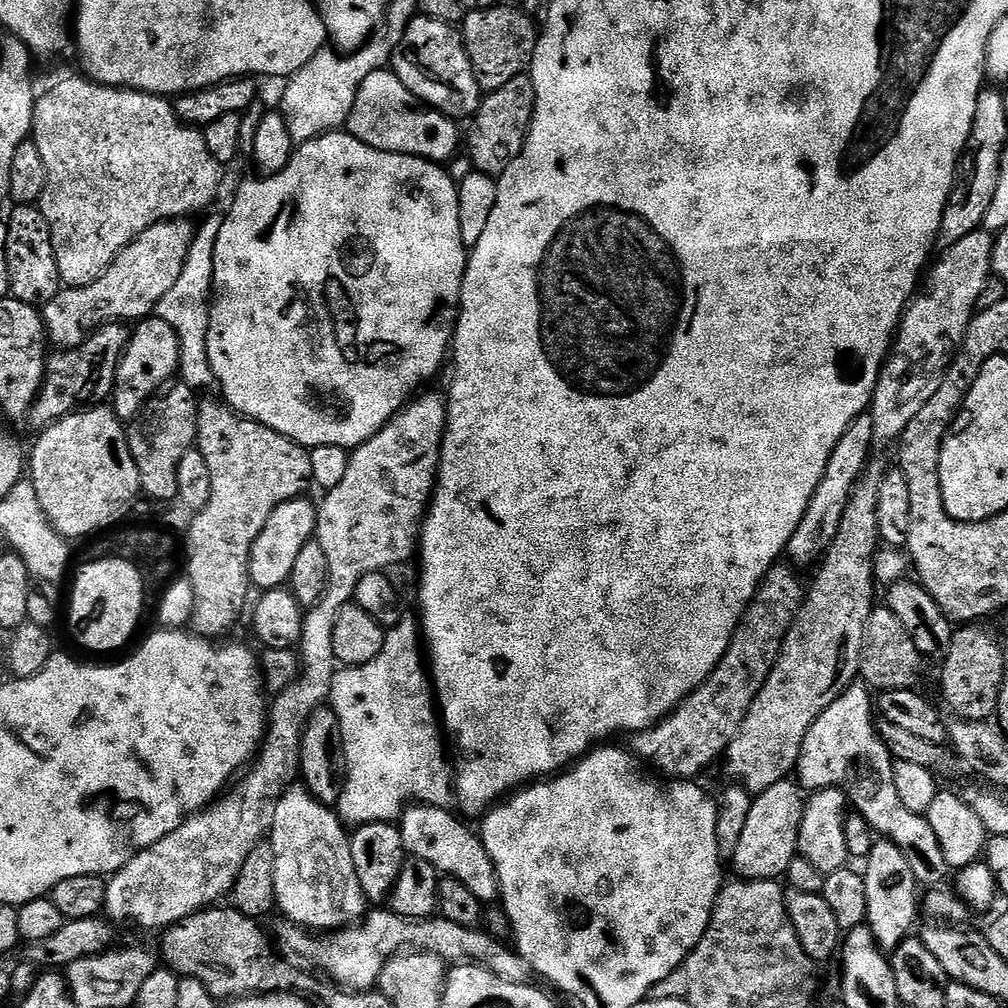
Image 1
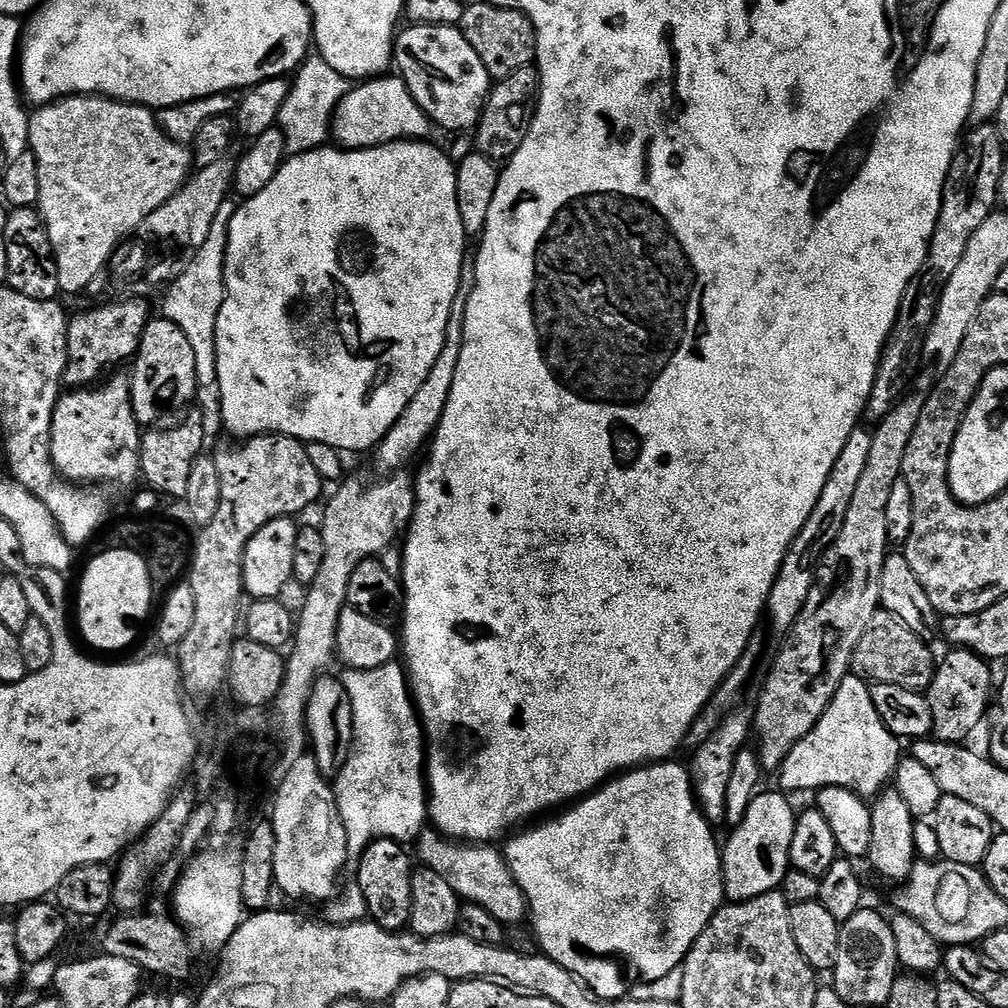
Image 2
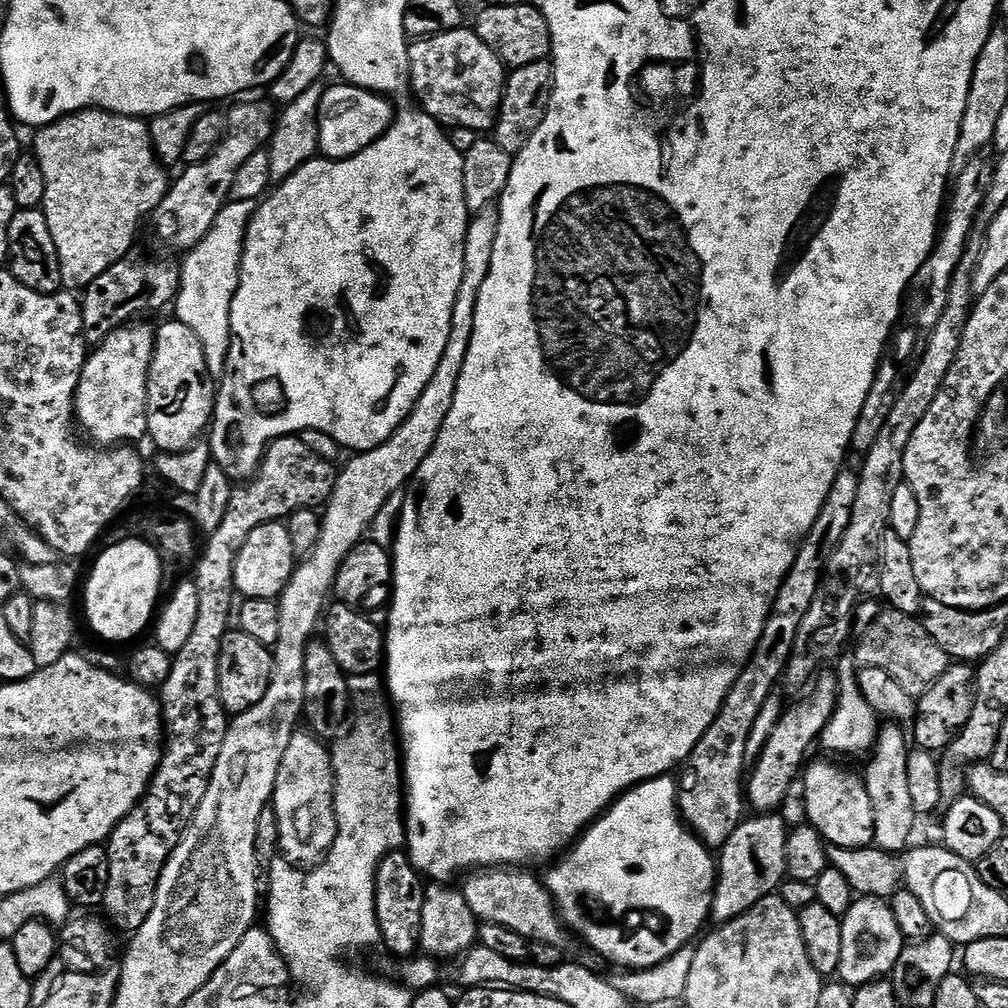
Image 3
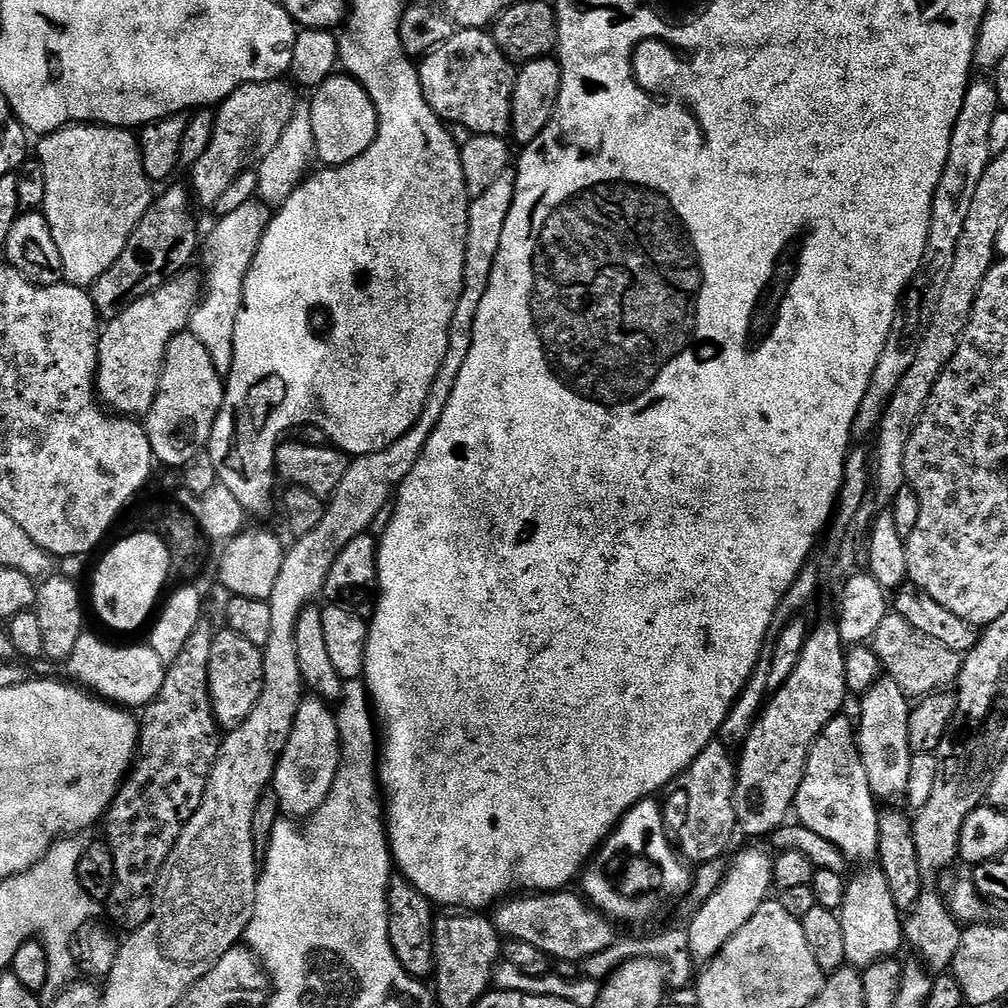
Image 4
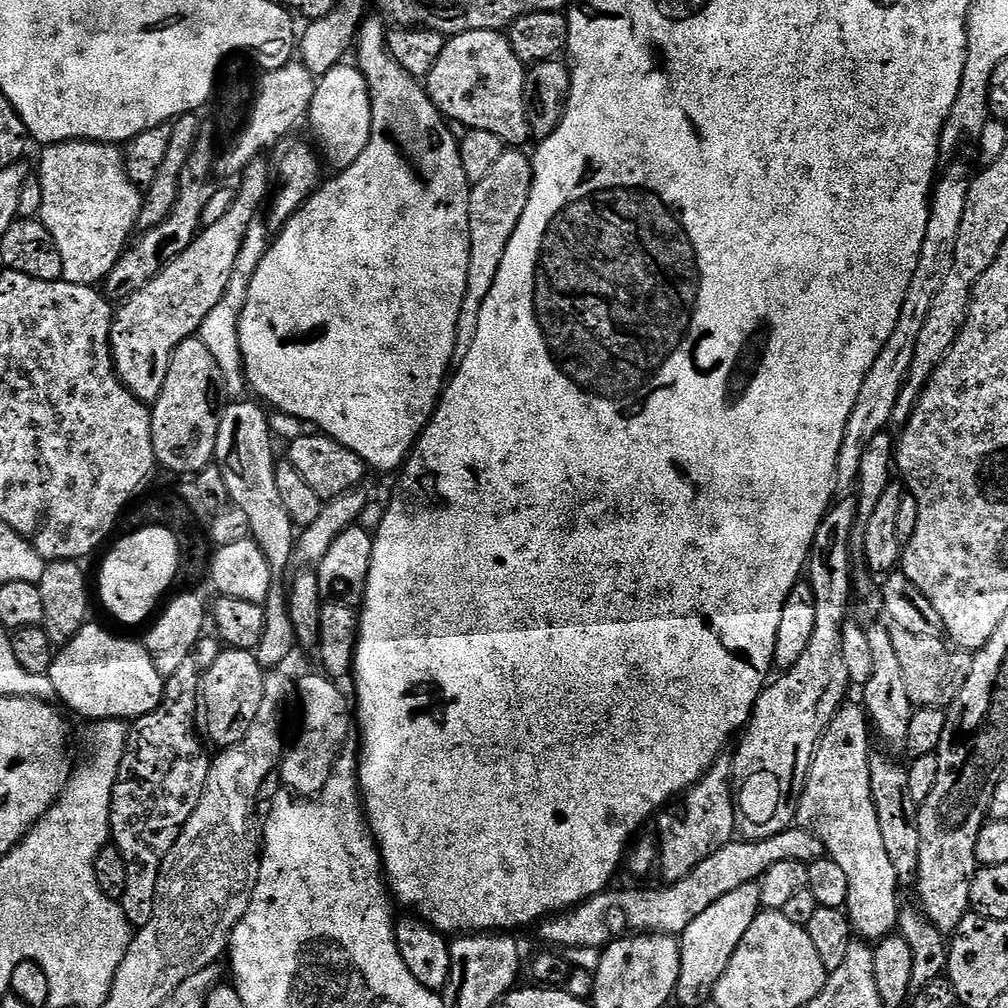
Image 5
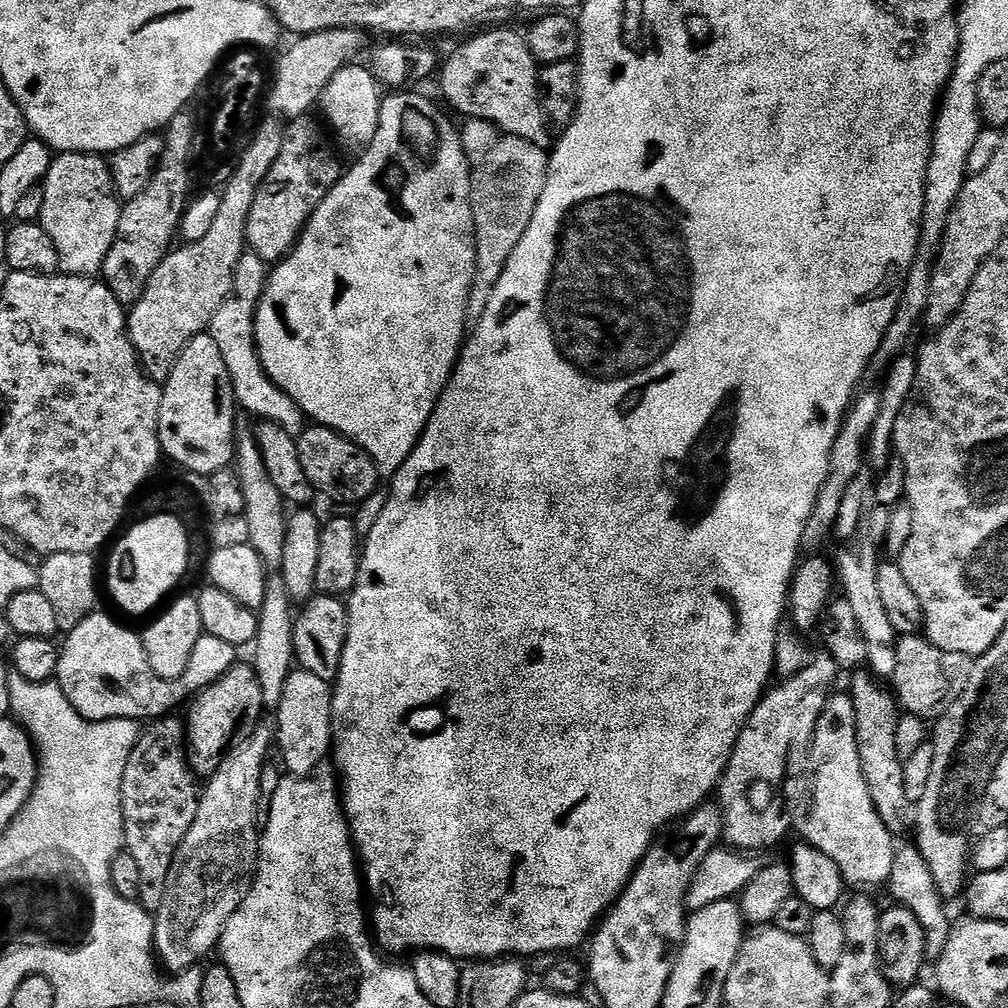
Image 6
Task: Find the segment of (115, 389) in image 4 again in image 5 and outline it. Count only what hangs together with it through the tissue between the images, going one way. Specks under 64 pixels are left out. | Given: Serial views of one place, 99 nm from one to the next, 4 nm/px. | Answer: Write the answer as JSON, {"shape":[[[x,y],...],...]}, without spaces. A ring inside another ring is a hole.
{"shape":[[[264,158],[252,160],[246,167],[244,167],[243,172],[241,172],[238,177],[240,189],[238,187],[235,189],[232,197],[232,205],[228,210],[226,210],[226,214],[224,214],[218,222],[207,225],[203,231],[193,238],[190,242],[190,246],[186,246],[186,250],[182,250],[182,254],[178,254],[178,258],[174,258],[174,262],[167,264],[165,268],[155,276],[155,278],[150,282],[146,282],[146,286],[142,286],[142,290],[138,290],[130,297],[130,299],[123,301],[123,303],[115,309],[112,318],[112,332],[108,336],[108,346],[112,355],[112,367],[116,369],[116,379],[120,381],[121,385],[123,385],[128,395],[135,396],[140,403],[149,406],[156,403],[158,394],[162,394],[162,386],[166,382],[166,374],[170,370],[170,358],[174,354],[174,350],[182,342],[193,339],[193,337],[199,333],[202,322],[206,322],[206,314],[210,314],[210,310],[214,310],[214,306],[218,306],[218,302],[222,302],[222,294],[226,292],[226,286],[228,285],[230,274],[234,268],[234,262],[236,262],[238,258],[238,250],[242,248],[242,242],[246,236],[246,230],[248,229],[250,222],[257,219],[258,213],[256,213],[256,211],[258,211],[260,207],[262,207],[261,209],[265,207],[266,199],[270,192],[270,184],[268,188],[268,164],[266,161],[267,159]]]}

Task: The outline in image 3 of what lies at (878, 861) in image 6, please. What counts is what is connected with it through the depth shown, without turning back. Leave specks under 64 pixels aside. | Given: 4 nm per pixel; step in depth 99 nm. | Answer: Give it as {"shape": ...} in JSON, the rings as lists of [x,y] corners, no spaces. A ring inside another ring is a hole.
{"shape":[[[814,760],[802,776],[807,823],[819,830],[833,848],[869,847],[874,841],[874,810],[870,810],[870,794],[866,794],[863,779],[828,760]],[[865,896],[853,899],[850,910],[841,919],[842,962],[838,980],[841,985],[855,990],[864,984],[885,979],[898,962],[898,954],[906,946],[902,930],[898,930],[898,918],[894,918],[892,905],[879,896]]]}

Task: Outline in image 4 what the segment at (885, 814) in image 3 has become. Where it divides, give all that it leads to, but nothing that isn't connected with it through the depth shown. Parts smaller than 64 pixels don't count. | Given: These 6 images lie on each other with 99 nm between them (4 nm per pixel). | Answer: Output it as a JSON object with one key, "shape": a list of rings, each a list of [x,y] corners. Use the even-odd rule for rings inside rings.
{"shape":[[[884,674],[869,692],[863,693],[860,704],[860,720],[856,744],[860,747],[862,766],[866,766],[866,778],[877,801],[901,799],[910,778],[910,698],[891,676]]]}

